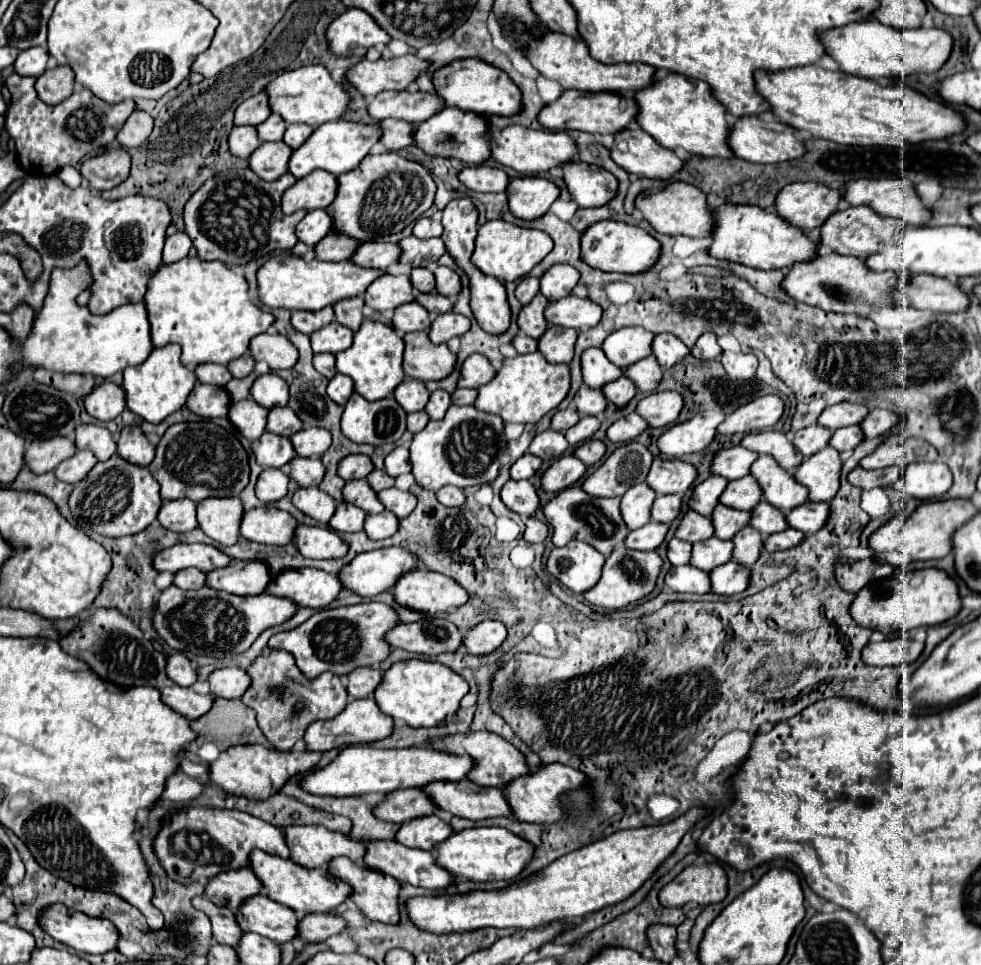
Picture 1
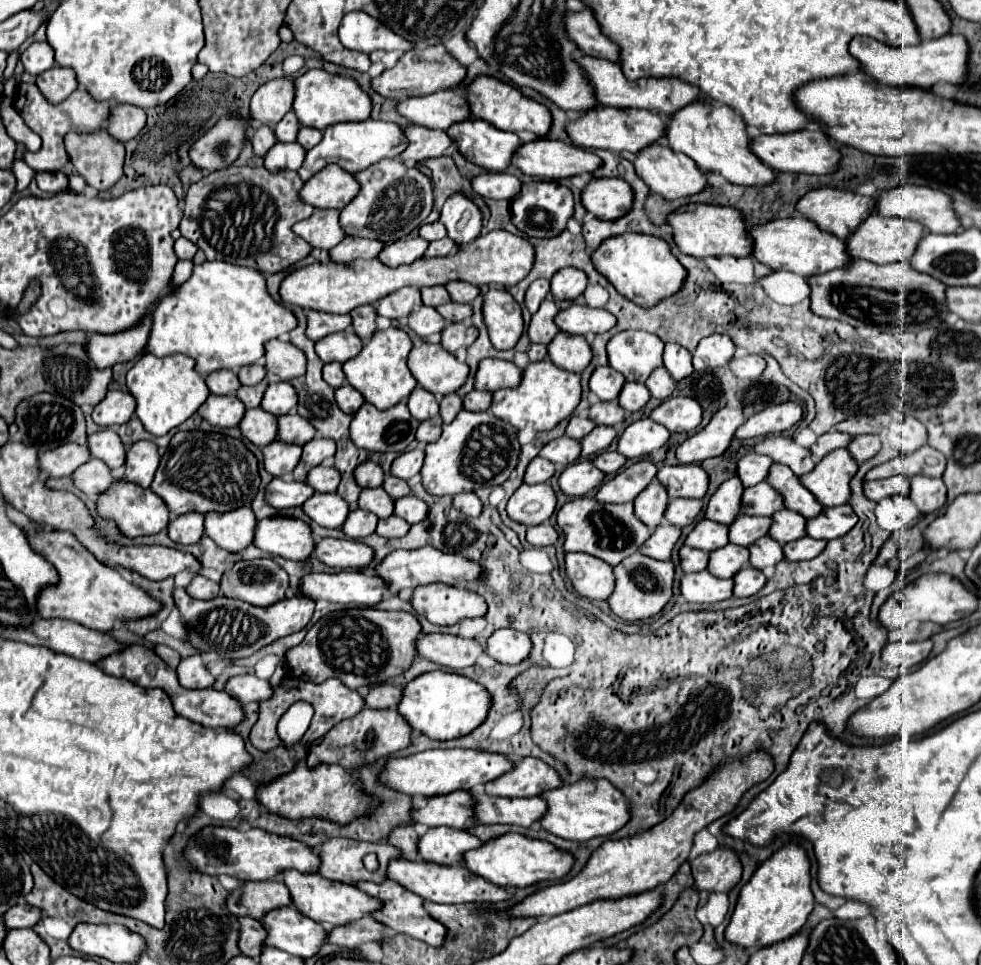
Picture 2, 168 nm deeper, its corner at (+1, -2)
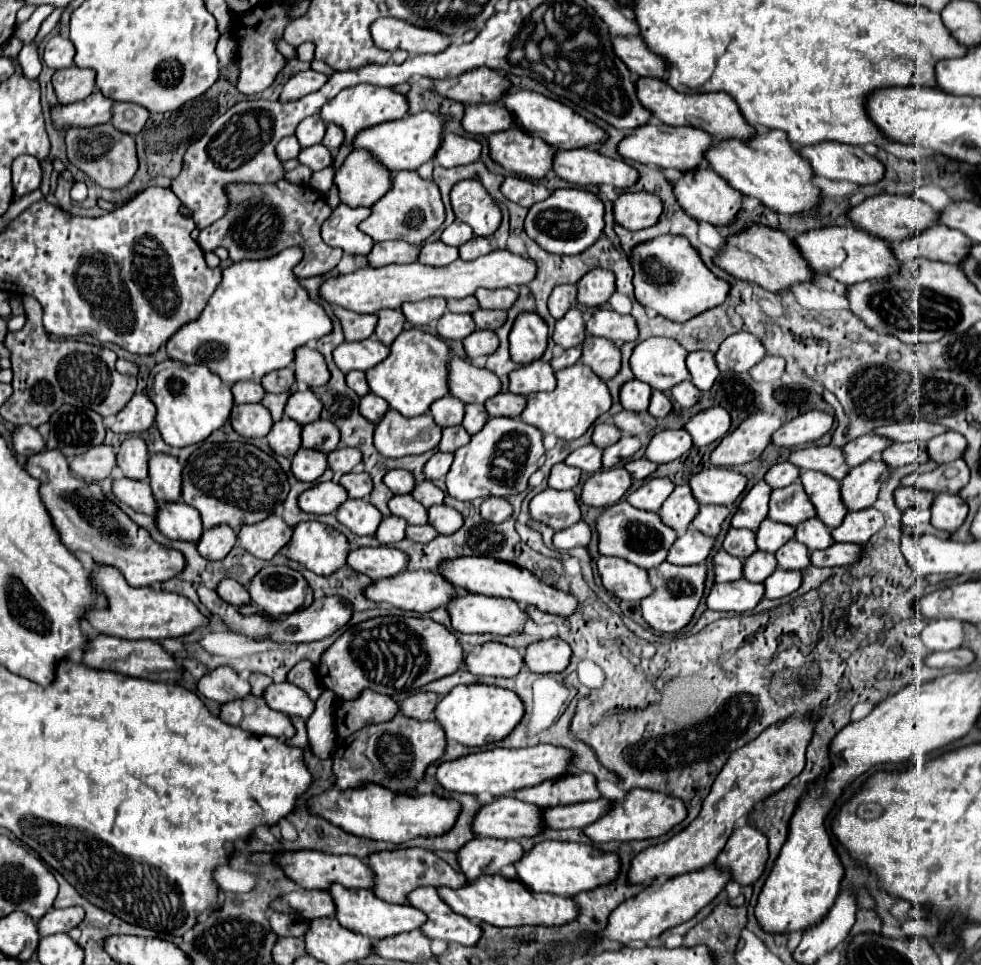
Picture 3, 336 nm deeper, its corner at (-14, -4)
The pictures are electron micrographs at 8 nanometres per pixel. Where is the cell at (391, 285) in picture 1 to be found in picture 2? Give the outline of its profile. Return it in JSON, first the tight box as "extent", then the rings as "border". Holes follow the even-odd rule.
{"extent":[377,287,423,319],"border":[[[403,287],[387,297],[383,297],[377,305],[377,315],[389,317],[389,319],[399,319],[407,317],[411,311],[419,309],[423,305],[421,293],[417,287]]]}

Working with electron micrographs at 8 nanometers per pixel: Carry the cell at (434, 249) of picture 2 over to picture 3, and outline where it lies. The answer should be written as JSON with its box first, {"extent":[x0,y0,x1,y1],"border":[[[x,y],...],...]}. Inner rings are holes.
{"extent":[458,237,492,261],"border":[[[474,237],[474,239],[466,241],[464,245],[460,245],[458,251],[460,251],[460,259],[472,261],[472,259],[484,255],[484,253],[490,253],[492,251],[492,245],[488,243],[486,237]]]}

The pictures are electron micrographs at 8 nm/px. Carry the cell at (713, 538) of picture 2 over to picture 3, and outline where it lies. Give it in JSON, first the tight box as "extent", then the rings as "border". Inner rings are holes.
{"extent":[722,527,756,559],"border":[[[730,527],[722,541],[722,549],[728,551],[730,555],[736,555],[738,559],[746,559],[756,551],[756,535],[754,531],[748,529]]]}

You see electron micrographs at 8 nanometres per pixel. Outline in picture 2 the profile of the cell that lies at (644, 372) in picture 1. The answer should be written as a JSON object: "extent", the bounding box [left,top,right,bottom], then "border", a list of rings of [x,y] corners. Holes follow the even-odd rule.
{"extent":[645,367,675,401],"border":[[[665,367],[655,369],[655,371],[651,373],[651,377],[647,379],[645,385],[647,385],[647,389],[651,391],[651,397],[655,397],[655,399],[659,399],[659,401],[669,399],[669,397],[673,395],[673,391],[675,391],[675,381],[673,381],[673,377],[667,373]]]}

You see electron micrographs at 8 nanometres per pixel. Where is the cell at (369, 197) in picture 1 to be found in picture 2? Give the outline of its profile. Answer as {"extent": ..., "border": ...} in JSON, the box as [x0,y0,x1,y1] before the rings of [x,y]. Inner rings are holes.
{"extent":[341,159,433,243],"border":[[[383,159],[355,175],[361,183],[359,195],[341,209],[341,227],[349,235],[393,243],[417,229],[433,209],[431,179],[417,167],[405,167],[399,159]]]}

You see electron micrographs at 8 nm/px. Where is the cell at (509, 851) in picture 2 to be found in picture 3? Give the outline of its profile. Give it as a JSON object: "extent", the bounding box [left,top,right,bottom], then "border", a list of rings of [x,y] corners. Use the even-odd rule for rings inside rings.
{"extent":[516,841,618,895],"border":[[[540,841],[528,853],[524,853],[516,863],[516,873],[520,883],[528,885],[532,891],[552,893],[552,895],[576,895],[590,891],[598,885],[610,883],[618,873],[618,857],[614,853],[604,853],[592,845],[564,843],[564,841]]]}

